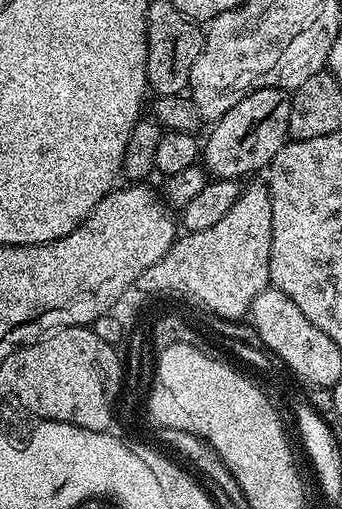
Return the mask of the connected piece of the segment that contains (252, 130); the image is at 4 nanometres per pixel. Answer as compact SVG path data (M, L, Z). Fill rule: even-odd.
M256 88L252 90L233 110L210 125L211 133L207 144L201 148L201 163L216 180L238 180L250 172L262 173L271 159L287 143L289 126L290 95L281 88Z

